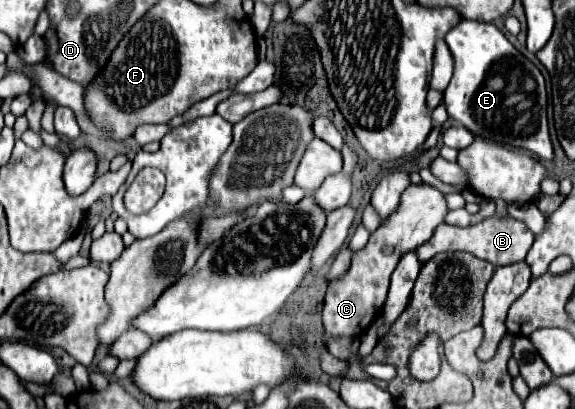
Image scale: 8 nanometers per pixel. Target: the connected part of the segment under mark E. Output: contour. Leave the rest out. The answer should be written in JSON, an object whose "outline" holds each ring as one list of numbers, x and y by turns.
{"outline":[[461,20,457,28,449,30,445,42,455,60,453,80,443,94,449,118,463,124,477,138,527,150,539,160,551,160,553,146,545,116,547,92,539,68,495,24]]}

